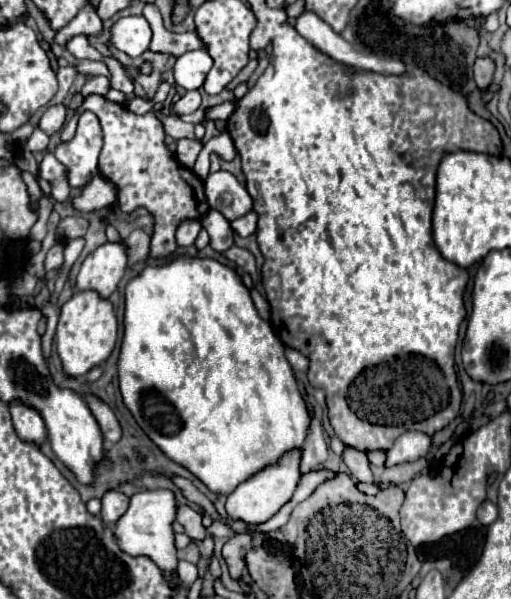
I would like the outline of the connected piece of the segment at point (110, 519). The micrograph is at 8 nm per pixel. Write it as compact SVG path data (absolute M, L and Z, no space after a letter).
M107 490L101 498L103 508L101 508L101 518L107 524L113 524L119 520L119 516L125 514L129 506L129 498L121 490Z

